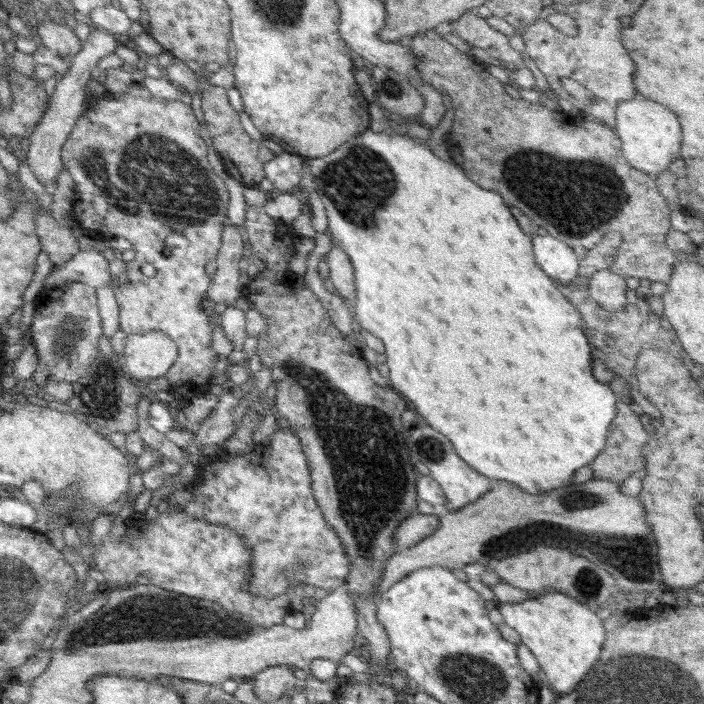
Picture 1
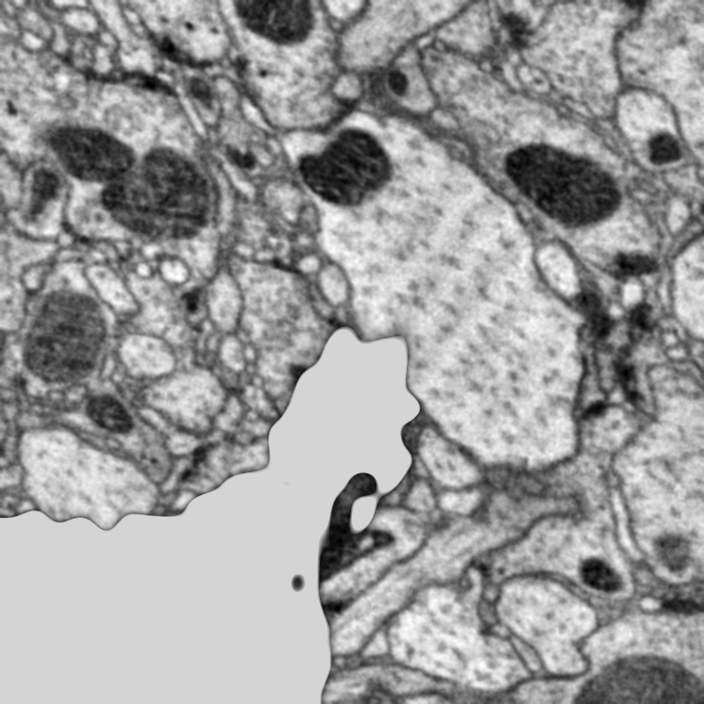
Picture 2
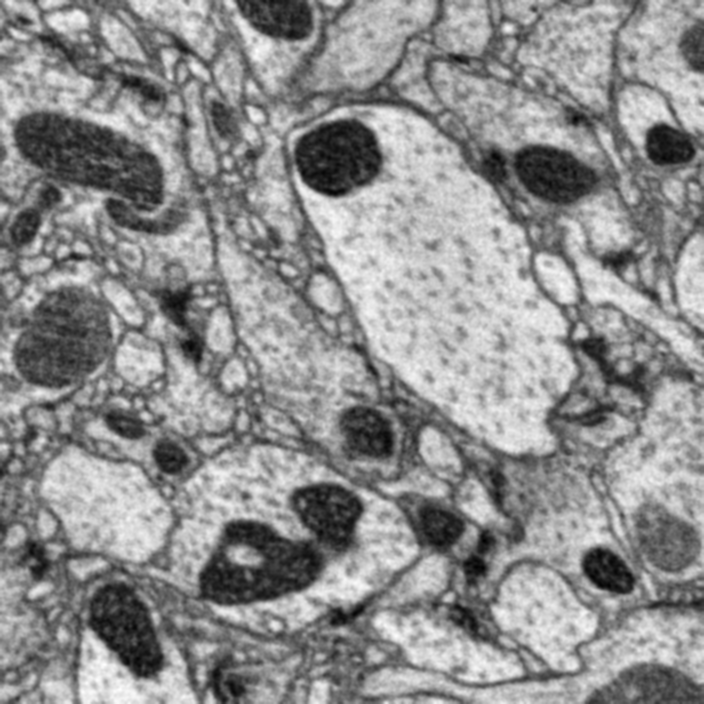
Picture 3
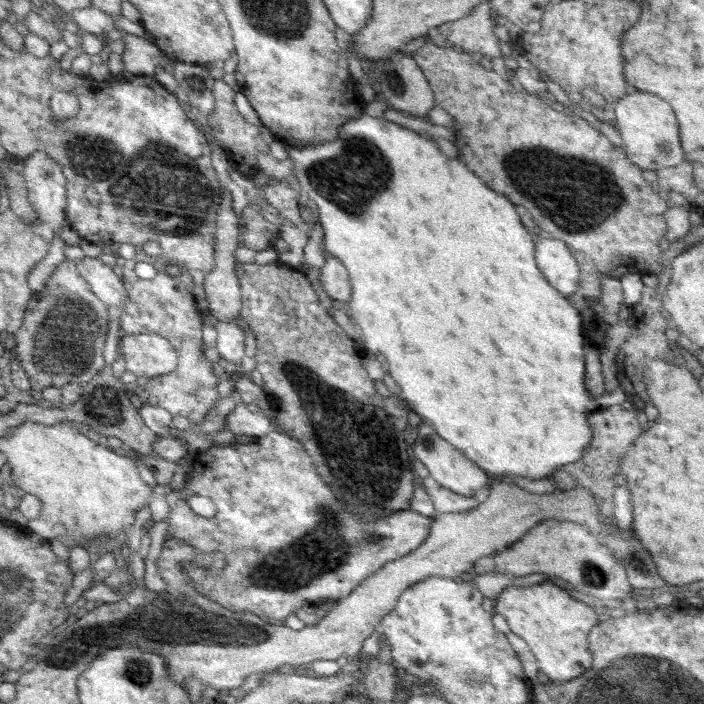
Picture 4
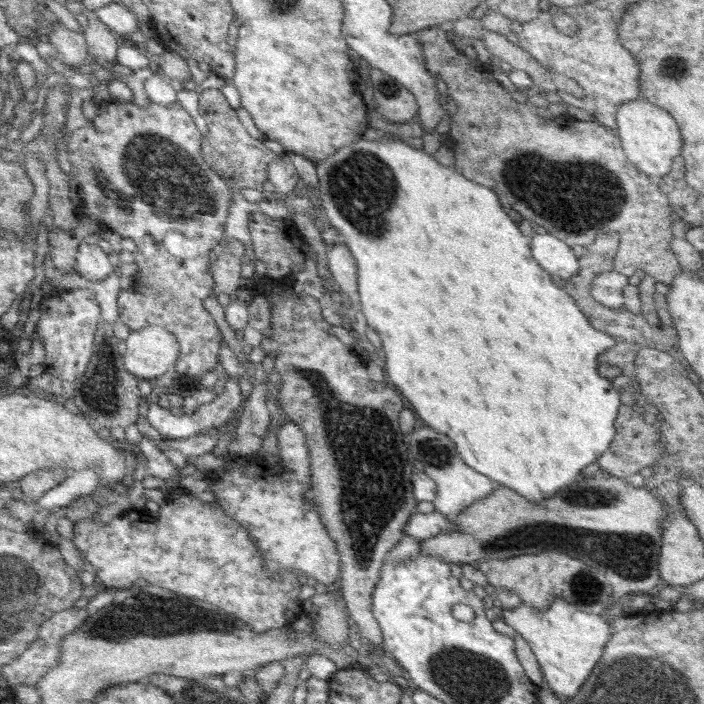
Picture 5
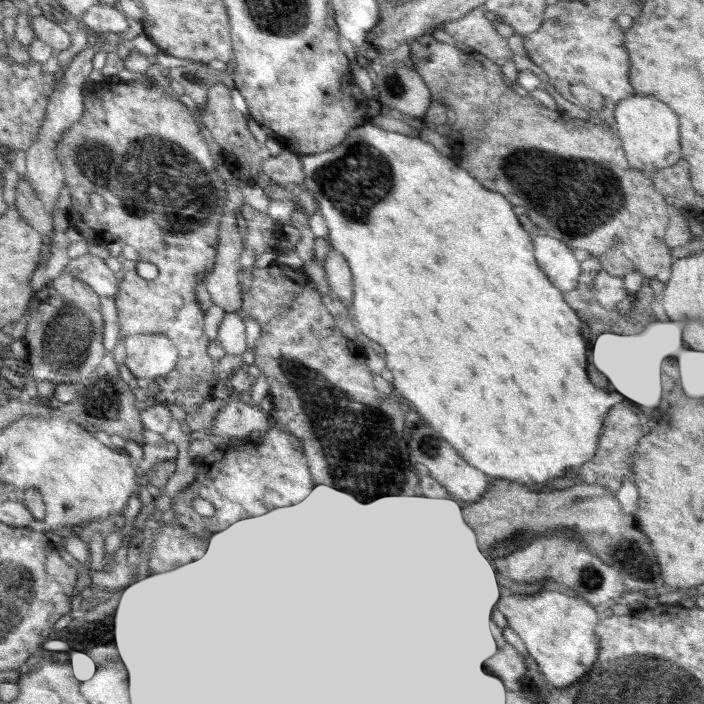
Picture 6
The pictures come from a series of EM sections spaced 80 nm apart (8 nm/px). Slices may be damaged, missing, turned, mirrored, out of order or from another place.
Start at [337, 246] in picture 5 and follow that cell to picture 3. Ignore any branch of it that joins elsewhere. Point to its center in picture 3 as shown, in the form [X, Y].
[323, 292]

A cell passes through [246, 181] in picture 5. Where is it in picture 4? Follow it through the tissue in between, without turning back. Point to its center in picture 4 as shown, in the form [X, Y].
[226, 123]

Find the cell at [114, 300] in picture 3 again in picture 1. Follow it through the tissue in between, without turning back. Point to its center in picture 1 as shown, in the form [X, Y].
[90, 267]

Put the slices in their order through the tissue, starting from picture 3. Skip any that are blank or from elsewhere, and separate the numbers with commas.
3, 2, 4, 6, 1, 5

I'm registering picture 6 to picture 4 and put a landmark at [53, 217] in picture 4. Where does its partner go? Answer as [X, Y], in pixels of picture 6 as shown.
[53, 217]

